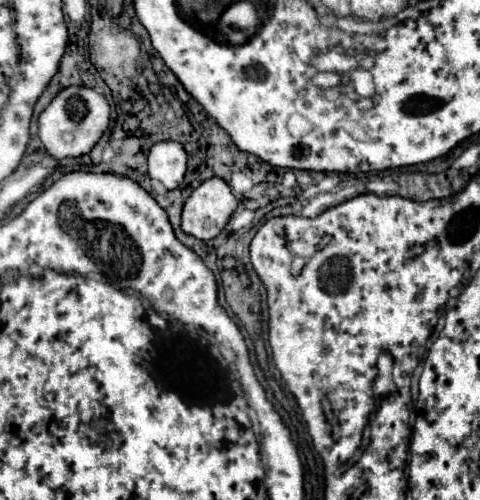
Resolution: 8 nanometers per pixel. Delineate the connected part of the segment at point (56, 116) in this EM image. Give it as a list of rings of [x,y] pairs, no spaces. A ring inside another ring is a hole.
[[[68,86],[56,94],[56,98],[42,110],[38,118],[38,134],[54,158],[68,158],[68,156],[82,156],[92,150],[98,142],[102,132],[108,128],[110,122],[110,106],[104,94],[96,92],[94,88],[86,86]]]

